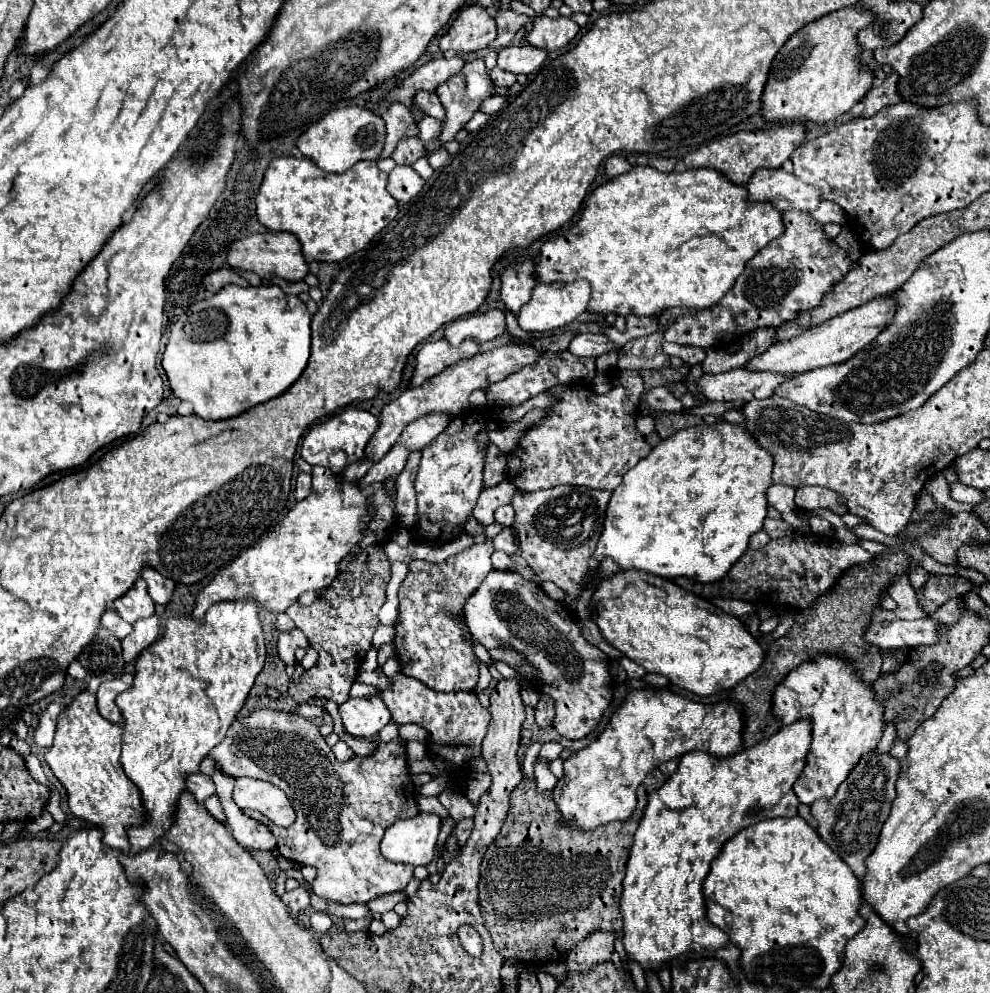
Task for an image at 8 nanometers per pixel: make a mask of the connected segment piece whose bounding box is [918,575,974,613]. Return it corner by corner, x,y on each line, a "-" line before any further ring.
930,575
926,589
918,595
920,605
924,607
926,613
934,613
940,605
944,605
948,599
952,599
954,595
962,595
966,591
970,591
974,585
958,575

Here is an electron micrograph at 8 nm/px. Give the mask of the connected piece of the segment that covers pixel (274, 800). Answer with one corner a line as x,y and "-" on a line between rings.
236,779
232,799
240,809
260,811
278,827
290,827
296,821
296,811
284,791
266,781

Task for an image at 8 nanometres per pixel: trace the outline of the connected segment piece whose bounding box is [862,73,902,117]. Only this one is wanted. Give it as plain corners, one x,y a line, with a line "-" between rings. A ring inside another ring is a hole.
892,73
886,77
886,81
882,85
876,85
868,91
868,95
862,99
864,101
864,111
862,117
870,117
876,115
880,109
884,109
886,105
894,105
898,103
902,97
898,93
898,75

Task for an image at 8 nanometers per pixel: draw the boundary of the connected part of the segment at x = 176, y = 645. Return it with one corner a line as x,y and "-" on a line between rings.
252,597
238,601
218,601
206,611
204,621
196,621
190,615
174,615
166,621
162,637
140,653
134,663
132,687
120,693
116,699
116,705
124,717
120,763
126,775
142,791
142,801
148,815
148,821
142,827
128,829
132,855
160,841
162,833
172,823
176,801
186,789
184,777
188,773
196,773
200,761
206,757
206,751
222,741
230,723
242,709
258,673
262,671
264,661
264,635
258,619
258,603

